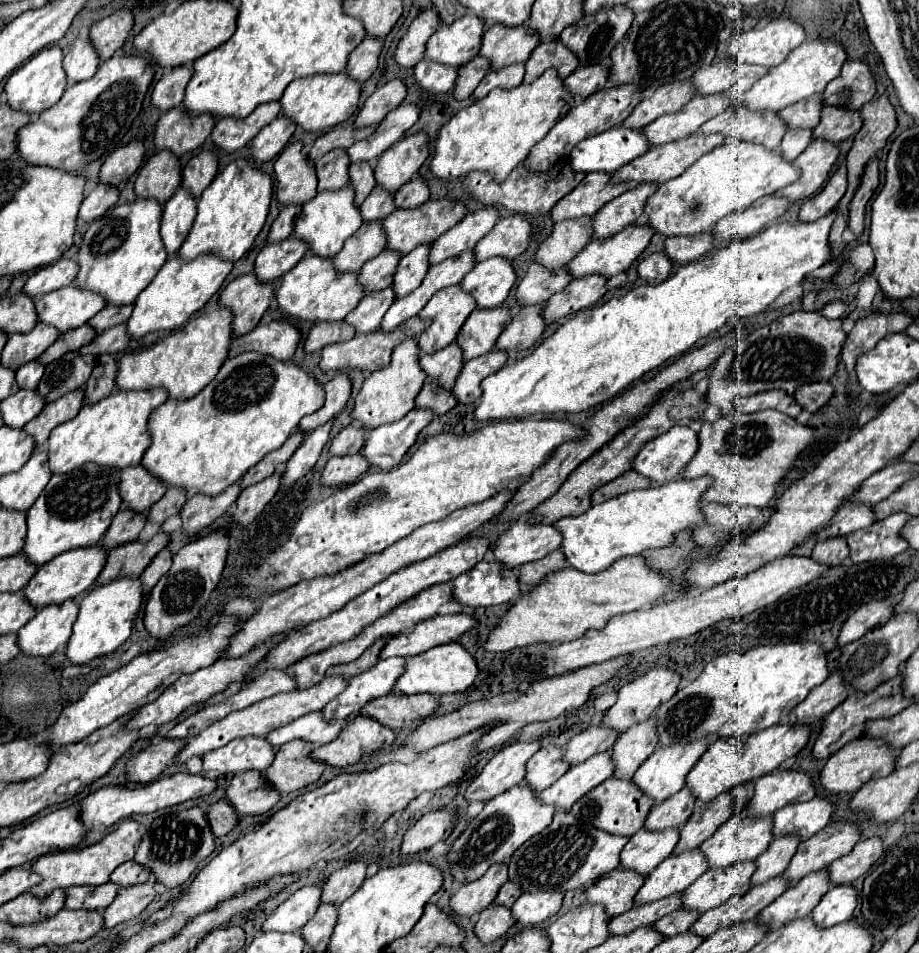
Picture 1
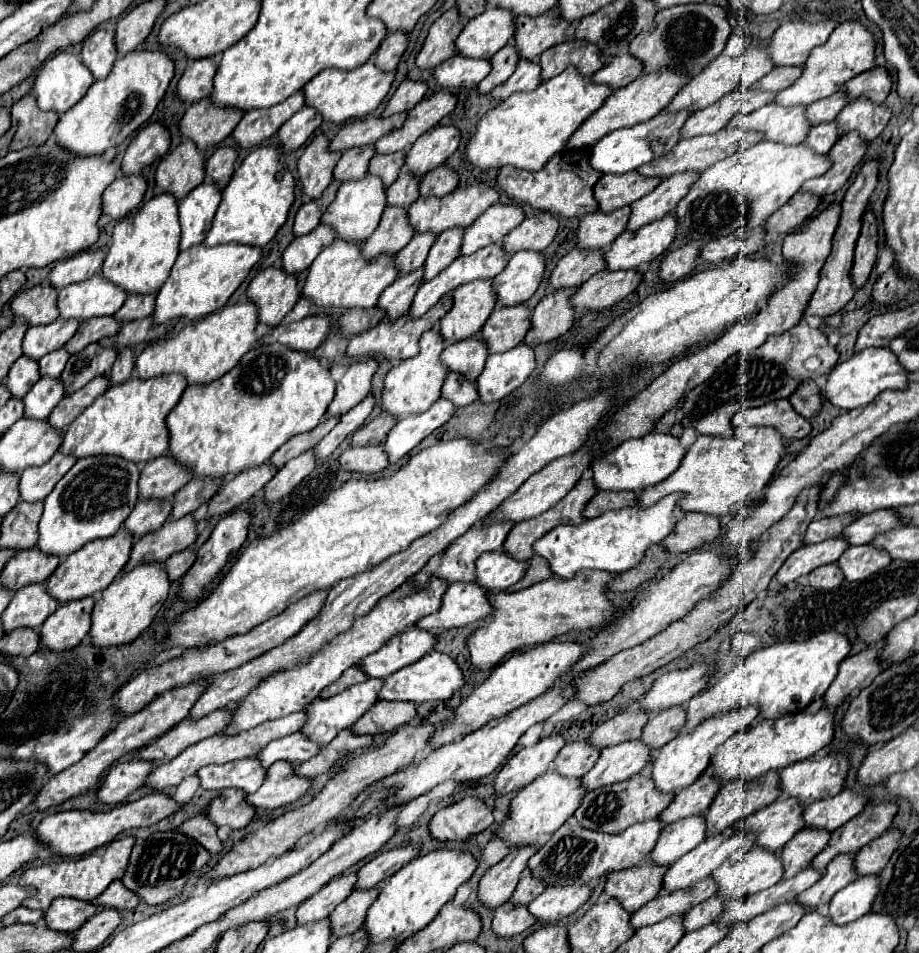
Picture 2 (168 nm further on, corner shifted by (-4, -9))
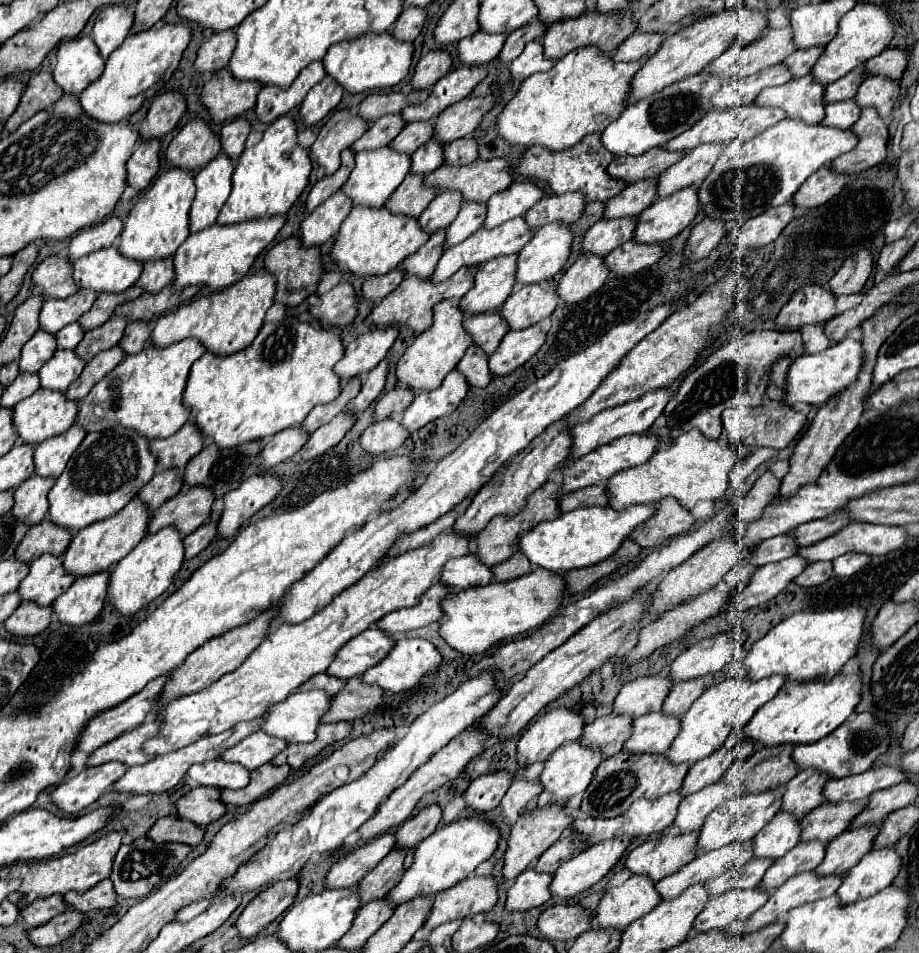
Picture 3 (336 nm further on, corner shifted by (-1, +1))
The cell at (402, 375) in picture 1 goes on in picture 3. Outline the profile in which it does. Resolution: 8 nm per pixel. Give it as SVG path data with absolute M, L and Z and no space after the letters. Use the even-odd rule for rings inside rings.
M453 298L439 302L435 306L433 326L413 340L413 344L405 350L403 358L397 364L399 384L411 386L413 390L439 388L443 378L457 366L457 362L463 358L465 350L471 344L473 344L473 338L463 328L463 310L459 308L459 302Z

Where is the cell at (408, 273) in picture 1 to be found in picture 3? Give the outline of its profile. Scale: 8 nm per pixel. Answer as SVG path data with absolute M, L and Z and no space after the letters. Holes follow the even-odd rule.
M463 202L461 214L447 226L447 248L467 240L485 222L485 202Z

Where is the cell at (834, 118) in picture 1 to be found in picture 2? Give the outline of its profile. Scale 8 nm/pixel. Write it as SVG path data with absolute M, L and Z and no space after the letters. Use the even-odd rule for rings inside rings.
M866 98L854 100L842 108L842 112L836 116L838 130L844 132L858 132L862 140L874 140L884 126L890 120L890 112L886 106L872 104Z

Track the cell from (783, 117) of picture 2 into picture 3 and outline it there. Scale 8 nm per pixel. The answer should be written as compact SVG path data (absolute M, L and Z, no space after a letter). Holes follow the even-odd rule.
M807 74L803 78L793 78L789 84L767 88L757 96L755 104L777 106L787 112L789 118L801 118L807 124L819 124L825 118L823 102L825 86Z

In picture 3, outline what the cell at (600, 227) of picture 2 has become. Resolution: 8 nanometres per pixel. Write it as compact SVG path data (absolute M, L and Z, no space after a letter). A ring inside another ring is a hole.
M659 176L629 184L621 194L613 196L607 202L605 218L625 218L641 214L657 198L657 180Z

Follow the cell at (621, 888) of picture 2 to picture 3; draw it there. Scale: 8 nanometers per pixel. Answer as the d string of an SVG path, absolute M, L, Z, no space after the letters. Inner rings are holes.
M699 832L663 834L631 850L625 866L633 874L645 874L659 882L697 856L697 840Z

